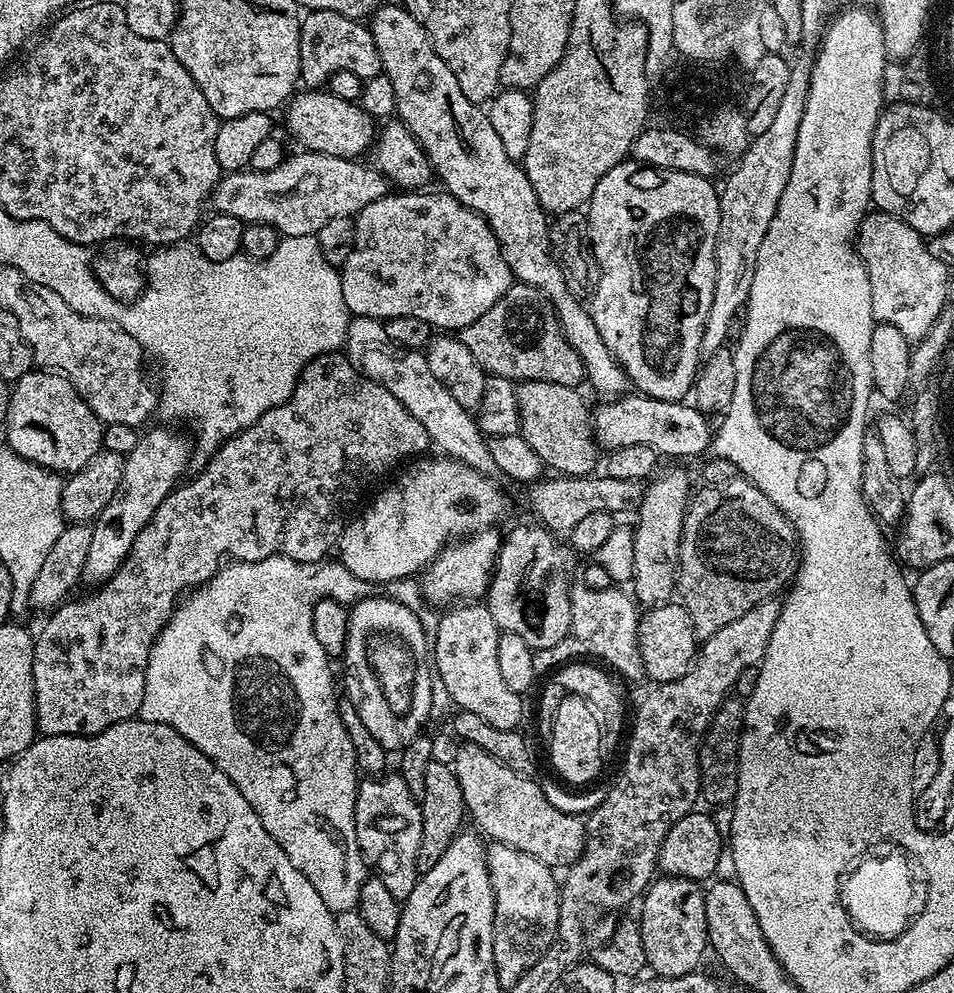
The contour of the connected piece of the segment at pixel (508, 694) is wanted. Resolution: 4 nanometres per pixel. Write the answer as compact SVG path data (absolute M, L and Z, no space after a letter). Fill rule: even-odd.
M464 602L459 606L452 606L447 609L445 616L441 615L434 625L436 631L436 645L432 652L436 655L434 660L434 672L438 677L438 684L444 687L444 692L457 705L461 712L478 714L490 726L498 726L498 730L516 730L521 727L524 720L524 700L521 693L510 690L502 679L502 670L498 667L498 638L501 631L494 622L494 614L490 614L487 603Z

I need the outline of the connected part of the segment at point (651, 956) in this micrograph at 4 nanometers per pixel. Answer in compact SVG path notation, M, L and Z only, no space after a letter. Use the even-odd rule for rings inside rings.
M657 877L645 889L636 921L641 932L646 966L653 975L682 977L695 971L708 948L704 892L697 881L680 877Z

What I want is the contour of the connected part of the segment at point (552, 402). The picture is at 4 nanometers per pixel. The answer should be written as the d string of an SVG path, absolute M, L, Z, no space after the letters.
M521 380L515 385L520 415L519 435L538 454L541 465L553 468L562 476L587 476L596 464L598 445L592 434L590 408L584 405L579 391L554 382Z

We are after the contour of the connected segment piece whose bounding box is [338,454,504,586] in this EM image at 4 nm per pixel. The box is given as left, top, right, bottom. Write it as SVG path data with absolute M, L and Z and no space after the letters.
M444 454L437 457L437 460L413 459L407 465L409 468L389 488L382 489L373 498L372 505L361 514L360 520L349 519L345 523L338 541L338 559L350 574L372 586L387 586L392 580L415 577L449 542L471 536L473 532L491 528L497 523L495 520L504 512L504 492L495 484L497 481L460 460Z

